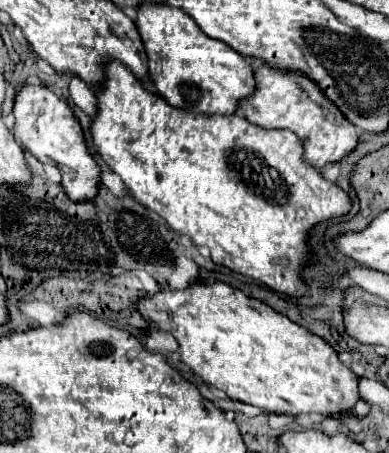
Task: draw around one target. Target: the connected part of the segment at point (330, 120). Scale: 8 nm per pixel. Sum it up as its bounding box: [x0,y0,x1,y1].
[241,63,361,169]

